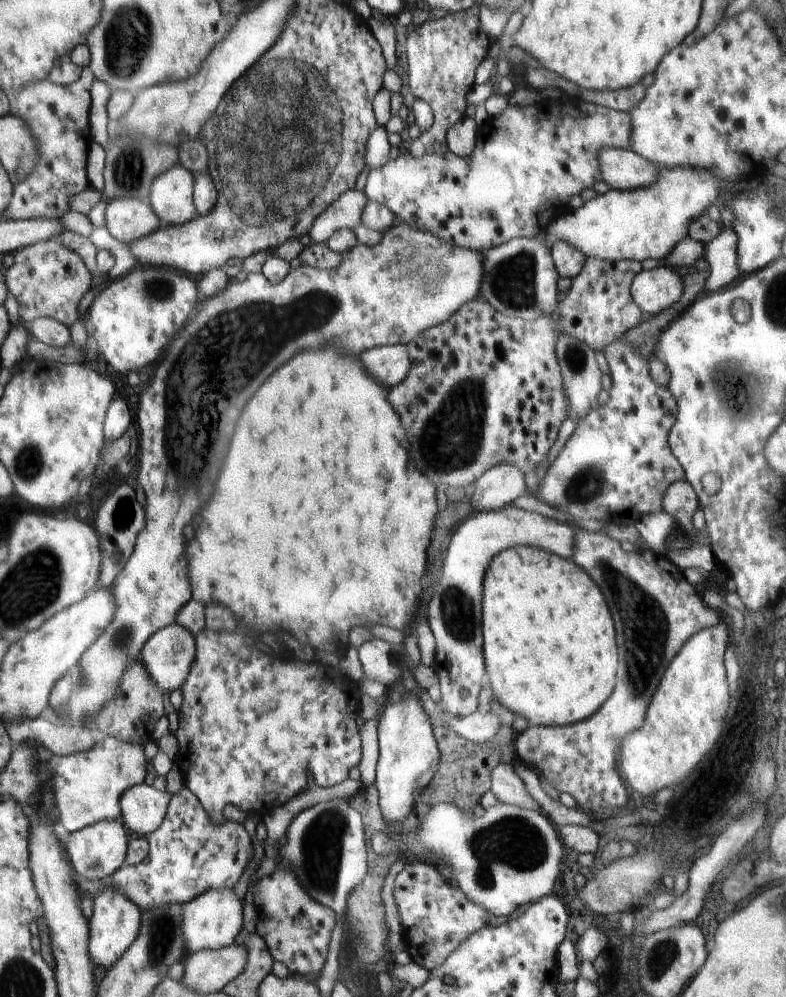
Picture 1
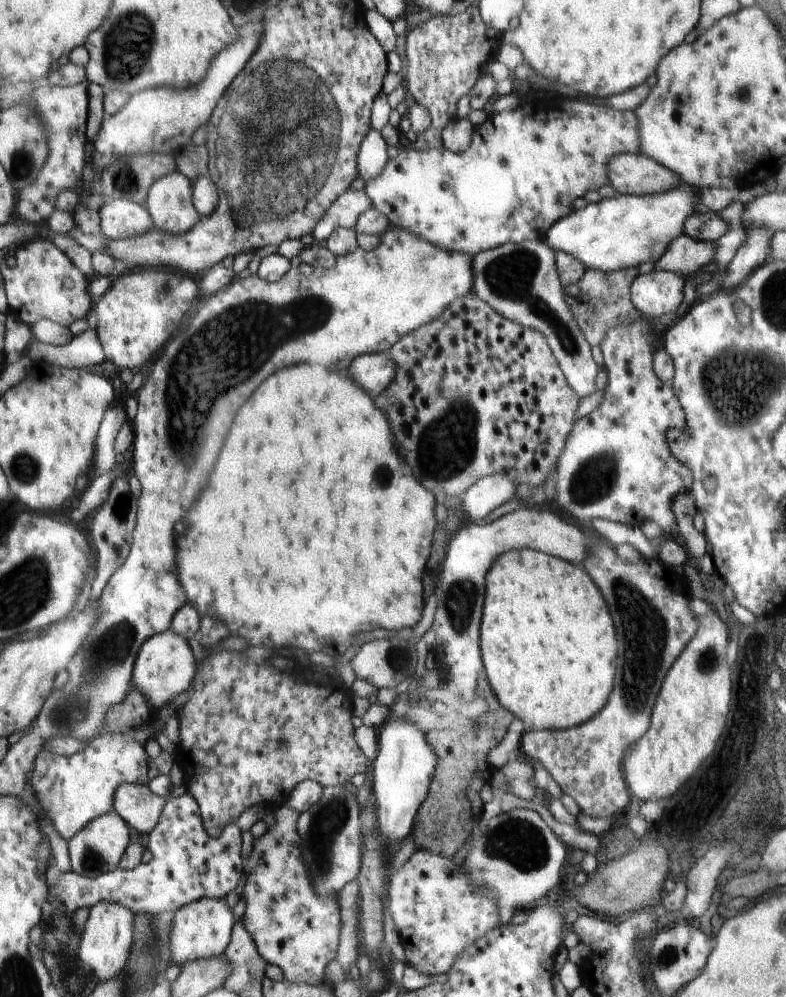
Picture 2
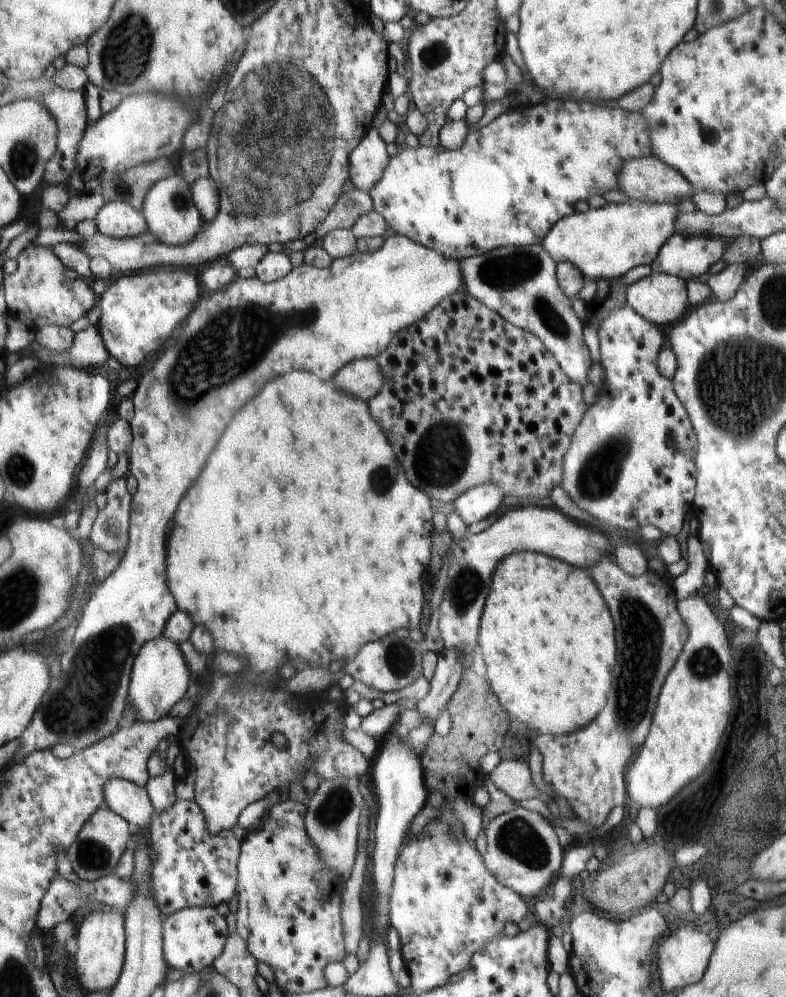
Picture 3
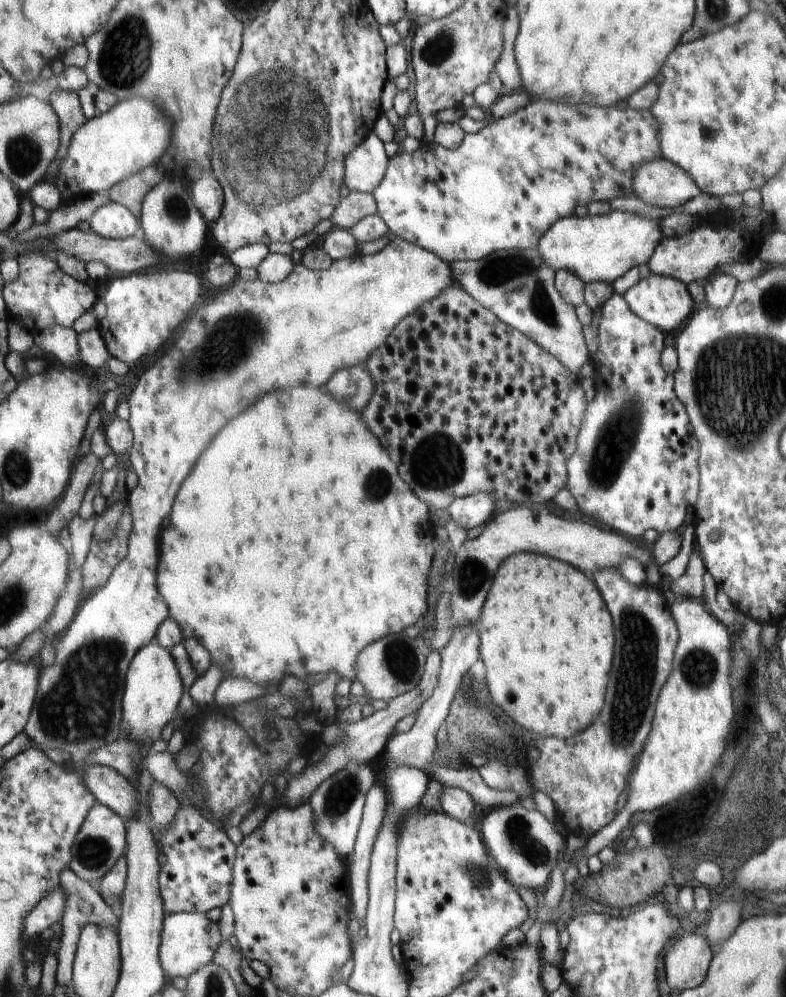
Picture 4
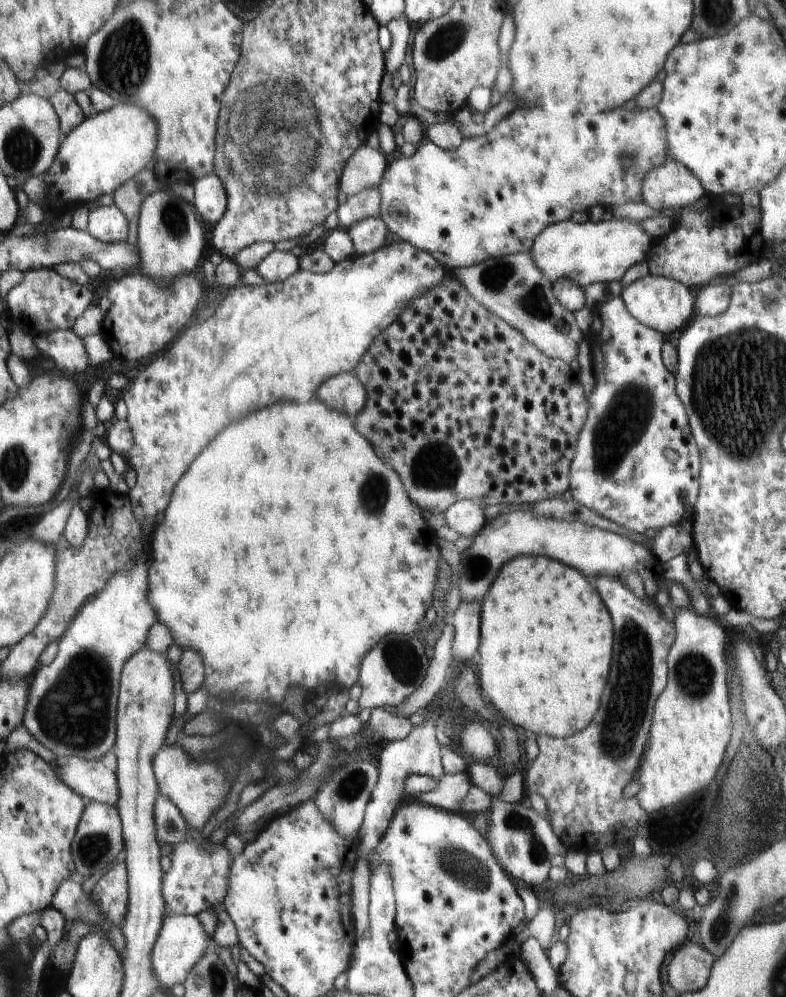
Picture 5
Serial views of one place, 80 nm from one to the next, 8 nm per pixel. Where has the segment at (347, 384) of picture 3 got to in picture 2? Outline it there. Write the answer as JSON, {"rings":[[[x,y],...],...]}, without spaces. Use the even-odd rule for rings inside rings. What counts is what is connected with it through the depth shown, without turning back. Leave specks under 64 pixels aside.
{"rings":[[[386,353],[360,355],[348,368],[348,376],[352,378],[352,382],[358,382],[374,398],[390,386],[395,374],[395,361]]]}

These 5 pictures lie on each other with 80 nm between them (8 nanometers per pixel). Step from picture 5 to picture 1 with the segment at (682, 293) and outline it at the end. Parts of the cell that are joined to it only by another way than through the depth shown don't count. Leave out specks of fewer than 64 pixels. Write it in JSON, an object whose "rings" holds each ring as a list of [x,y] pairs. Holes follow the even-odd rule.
{"rings":[[[658,265],[636,274],[631,291],[641,312],[654,317],[680,300],[682,280],[672,267]]]}

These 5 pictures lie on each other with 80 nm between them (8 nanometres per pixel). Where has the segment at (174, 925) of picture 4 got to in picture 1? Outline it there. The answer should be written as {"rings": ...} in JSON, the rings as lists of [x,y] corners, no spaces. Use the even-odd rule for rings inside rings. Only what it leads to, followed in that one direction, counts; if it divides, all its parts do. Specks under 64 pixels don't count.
{"rings":[[[233,888],[208,891],[183,904],[181,906],[183,910],[182,930],[186,957],[203,950],[225,949],[234,944],[240,929],[242,929],[243,905],[244,902],[234,895]]]}

